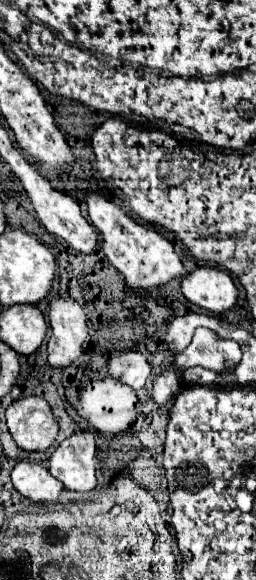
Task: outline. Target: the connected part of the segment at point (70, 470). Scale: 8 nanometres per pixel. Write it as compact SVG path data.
M74 432L50 456L48 470L68 490L88 492L96 488L96 448L92 432Z

